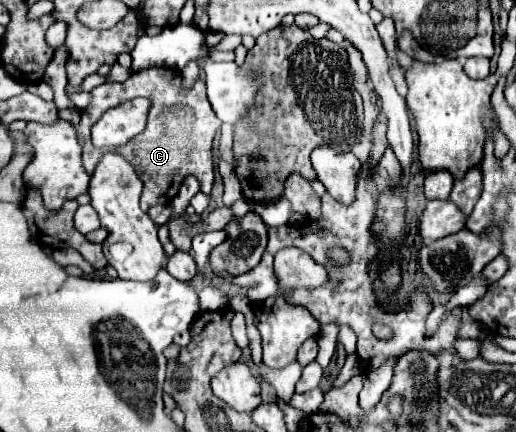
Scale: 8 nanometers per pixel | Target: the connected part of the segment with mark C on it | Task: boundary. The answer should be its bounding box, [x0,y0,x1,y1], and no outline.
[75,67,221,211]

